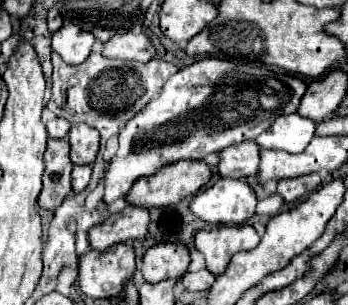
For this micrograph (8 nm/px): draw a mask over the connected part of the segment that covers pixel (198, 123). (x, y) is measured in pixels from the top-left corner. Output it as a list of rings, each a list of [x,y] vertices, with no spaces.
[[[208,57],[180,69],[176,75],[172,75],[170,81],[166,81],[162,93],[156,99],[152,99],[140,113],[136,113],[120,131],[118,151],[112,157],[110,167],[106,171],[102,203],[112,205],[116,199],[126,197],[136,179],[154,175],[164,165],[172,165],[180,159],[202,159],[208,153],[222,151],[246,139],[256,139],[262,131],[266,131],[272,125],[272,121],[278,115],[288,115],[298,109],[300,99],[306,93],[304,87],[306,81],[296,75],[290,75],[288,71],[274,69],[274,67],[270,69],[270,67],[238,65],[216,57]]]

